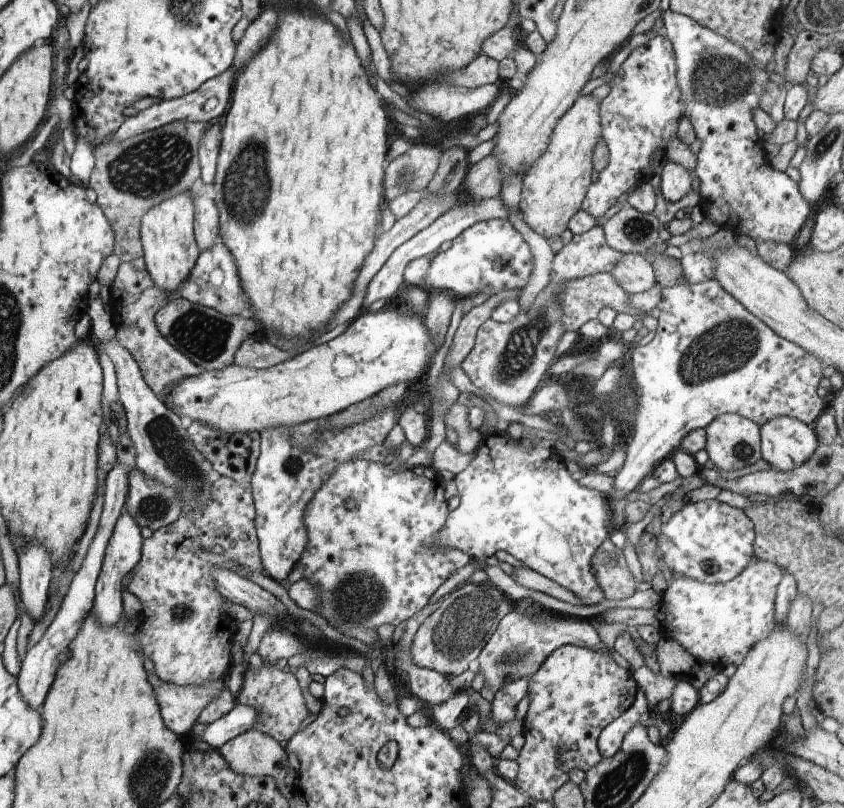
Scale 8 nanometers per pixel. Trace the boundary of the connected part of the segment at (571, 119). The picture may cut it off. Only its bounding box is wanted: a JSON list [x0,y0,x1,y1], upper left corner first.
[519,96,602,239]

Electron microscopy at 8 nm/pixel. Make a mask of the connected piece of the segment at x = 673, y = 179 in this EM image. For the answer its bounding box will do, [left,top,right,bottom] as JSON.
[660,159,692,202]

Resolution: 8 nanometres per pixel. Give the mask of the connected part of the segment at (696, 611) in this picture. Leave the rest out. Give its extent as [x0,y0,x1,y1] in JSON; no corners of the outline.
[660,556,782,671]

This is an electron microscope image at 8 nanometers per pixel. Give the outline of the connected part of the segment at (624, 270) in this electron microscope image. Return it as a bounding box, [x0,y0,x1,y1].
[611,253,657,295]

